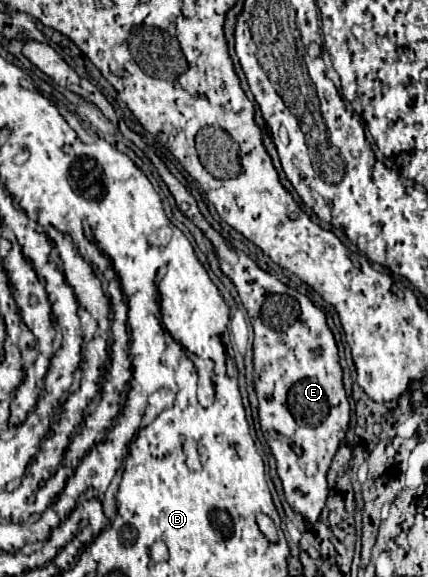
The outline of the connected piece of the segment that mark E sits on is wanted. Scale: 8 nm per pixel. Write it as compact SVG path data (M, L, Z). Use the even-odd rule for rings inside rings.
M27 41L23 47L23 55L45 75L49 75L57 85L67 87L69 91L81 95L83 99L91 99L103 115L118 127L123 136L145 153L157 169L163 183L167 185L167 189L171 191L171 195L175 197L175 203L181 209L181 213L189 217L203 231L203 235L213 243L215 255L219 259L219 267L235 285L255 331L253 385L259 403L257 405L259 425L263 427L265 441L277 461L277 475L281 477L285 499L295 513L303 515L307 523L315 523L327 499L327 481L325 481L327 469L349 427L349 401L341 381L337 345L331 329L327 327L325 313L317 309L303 293L283 285L273 275L255 267L255 263L245 253L235 251L205 221L193 195L169 173L166 165L142 138L118 117L112 105L105 101L101 91L89 81L81 79L49 45L39 41ZM289 389L291 389L291 403L289 403Z

